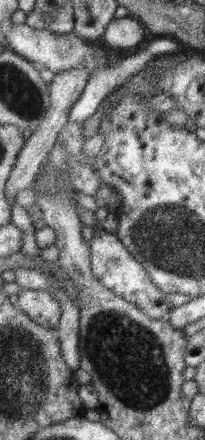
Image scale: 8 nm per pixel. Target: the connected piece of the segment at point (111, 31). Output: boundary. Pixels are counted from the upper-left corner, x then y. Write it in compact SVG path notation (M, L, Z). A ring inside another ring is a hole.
M134 17L114 18L101 35L110 50L128 49L144 37L144 26Z

